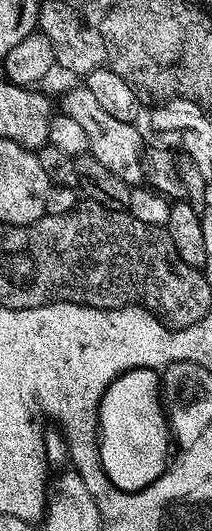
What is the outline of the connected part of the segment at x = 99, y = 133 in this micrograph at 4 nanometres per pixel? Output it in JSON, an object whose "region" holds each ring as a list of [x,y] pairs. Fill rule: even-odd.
{"region":[[[80,84],[77,90],[66,91],[64,99],[58,102],[58,106],[63,114],[70,116],[70,120],[75,120],[86,131],[88,153],[94,156],[94,160],[98,160],[98,164],[110,168],[110,172],[114,172],[114,176],[118,176],[118,180],[122,180],[130,187],[139,187],[145,181],[140,134],[135,130],[137,127],[133,123],[123,122],[115,116],[108,115],[94,101],[94,95],[84,84]]]}

